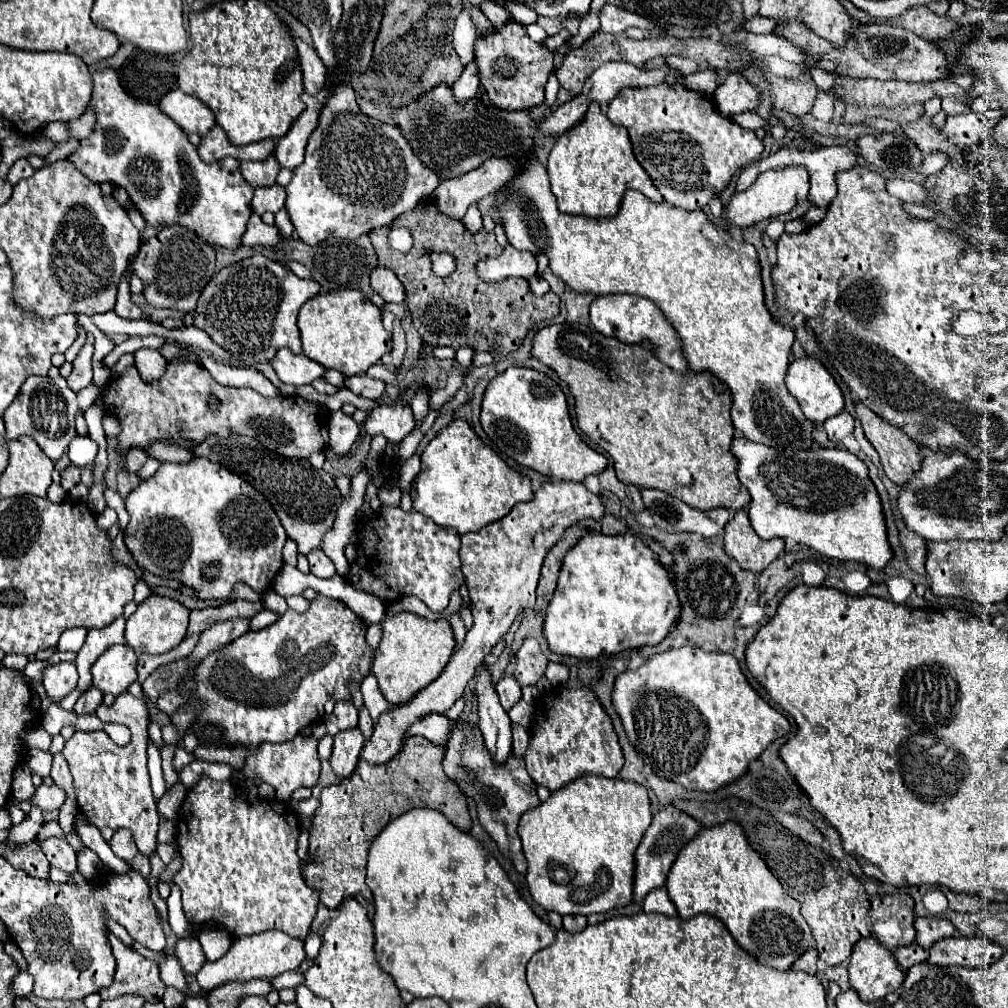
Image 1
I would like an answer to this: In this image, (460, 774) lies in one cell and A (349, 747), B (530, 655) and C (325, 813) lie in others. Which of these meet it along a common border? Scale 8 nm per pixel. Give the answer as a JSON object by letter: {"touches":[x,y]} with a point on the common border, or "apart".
{"A":"apart","B":"apart","C":{"touches":[449,777]}}

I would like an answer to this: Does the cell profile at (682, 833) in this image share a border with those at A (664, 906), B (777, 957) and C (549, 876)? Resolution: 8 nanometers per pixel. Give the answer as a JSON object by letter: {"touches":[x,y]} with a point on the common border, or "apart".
{"A":{"touches":[651,891]},"B":{"touches":[676,856]},"C":{"touches":[633,858]}}

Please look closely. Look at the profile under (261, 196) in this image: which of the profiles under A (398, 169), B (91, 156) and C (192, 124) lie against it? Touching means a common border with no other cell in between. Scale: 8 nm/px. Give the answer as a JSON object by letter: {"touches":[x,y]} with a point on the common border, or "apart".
{"A":{"touches":[285,197]},"B":{"touches":[251,201]},"C":"apart"}

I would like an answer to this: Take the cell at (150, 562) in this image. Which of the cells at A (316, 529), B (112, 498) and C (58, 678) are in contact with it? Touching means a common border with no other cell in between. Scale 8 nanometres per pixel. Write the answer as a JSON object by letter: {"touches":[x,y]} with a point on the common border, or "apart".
{"A":{"touches":[252,487]},"B":{"touches":[127,514]},"C":"apart"}

